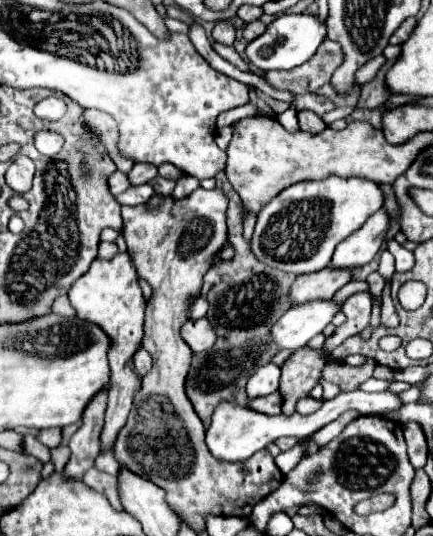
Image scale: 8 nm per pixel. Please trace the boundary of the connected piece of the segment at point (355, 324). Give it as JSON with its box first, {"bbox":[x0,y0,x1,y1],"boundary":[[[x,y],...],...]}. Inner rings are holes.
{"bbox":[324,292,372,352],"boundary":[[[358,292],[358,294],[350,296],[342,304],[342,312],[346,314],[346,324],[338,326],[336,332],[326,340],[324,352],[334,350],[346,338],[350,338],[350,336],[358,334],[362,328],[366,328],[368,322],[370,322],[370,310],[372,310],[372,300],[370,300],[370,294],[368,292]]]}

